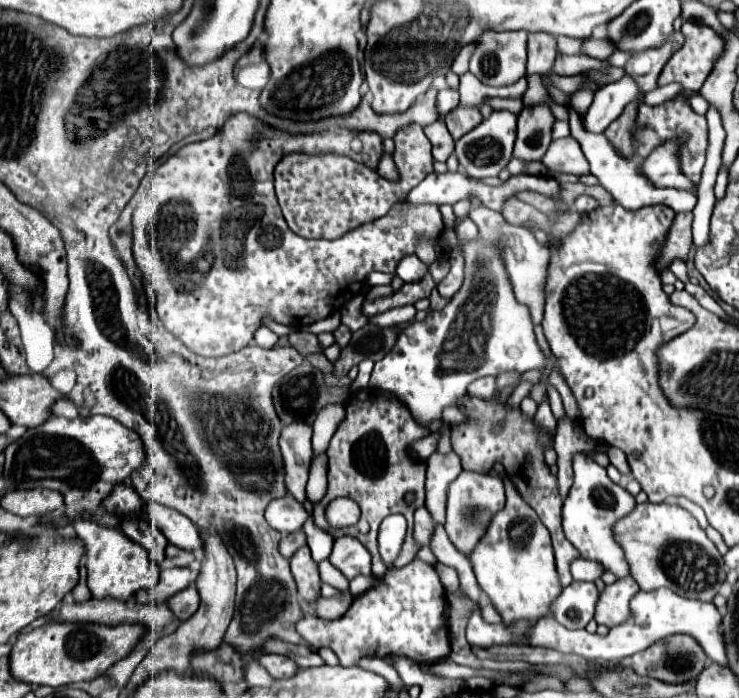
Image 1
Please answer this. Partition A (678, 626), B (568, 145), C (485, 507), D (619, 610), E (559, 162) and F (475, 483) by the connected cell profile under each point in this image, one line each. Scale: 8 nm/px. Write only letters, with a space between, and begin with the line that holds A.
A
B E
C F
D

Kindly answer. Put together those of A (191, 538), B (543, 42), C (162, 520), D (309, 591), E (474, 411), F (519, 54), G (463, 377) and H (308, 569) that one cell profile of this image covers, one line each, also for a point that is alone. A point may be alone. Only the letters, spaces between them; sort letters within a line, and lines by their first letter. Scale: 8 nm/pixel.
A C
B
D H
E
F
G

